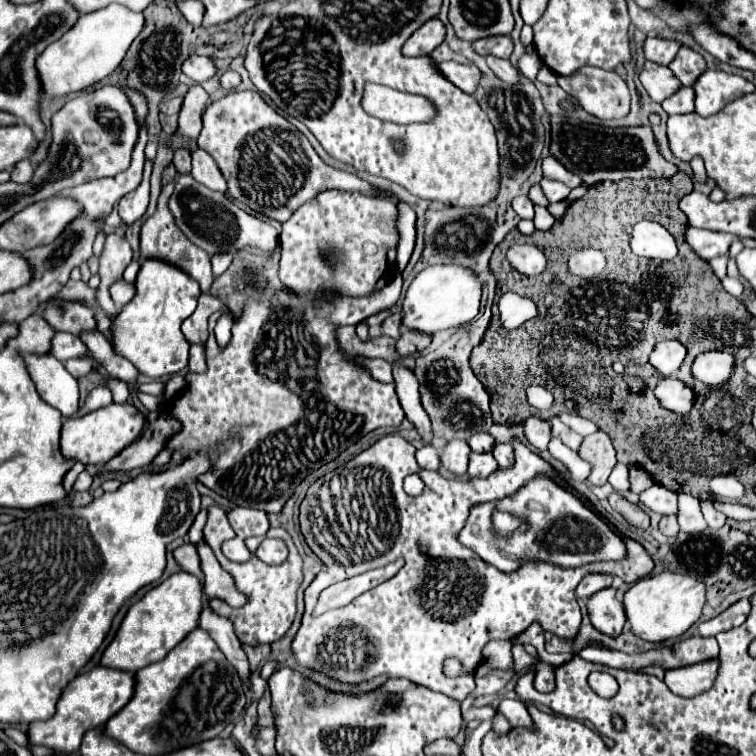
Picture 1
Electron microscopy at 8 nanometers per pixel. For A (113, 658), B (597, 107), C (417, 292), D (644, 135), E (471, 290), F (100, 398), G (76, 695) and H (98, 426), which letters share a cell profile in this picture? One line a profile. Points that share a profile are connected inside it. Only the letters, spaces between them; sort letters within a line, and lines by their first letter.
A
B
C E
D
F
G
H

